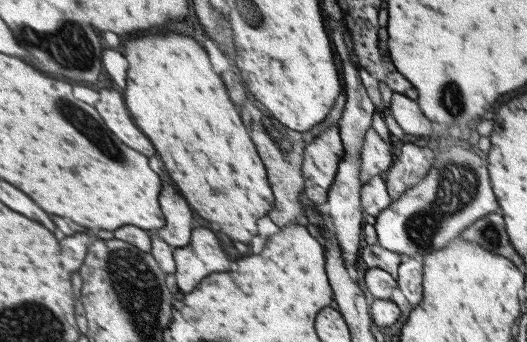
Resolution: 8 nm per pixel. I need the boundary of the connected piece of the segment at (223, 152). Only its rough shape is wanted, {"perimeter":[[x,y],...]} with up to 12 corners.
{"perimeter":[[128,42],[125,92],[184,196],[250,242],[274,205],[208,50]]}

